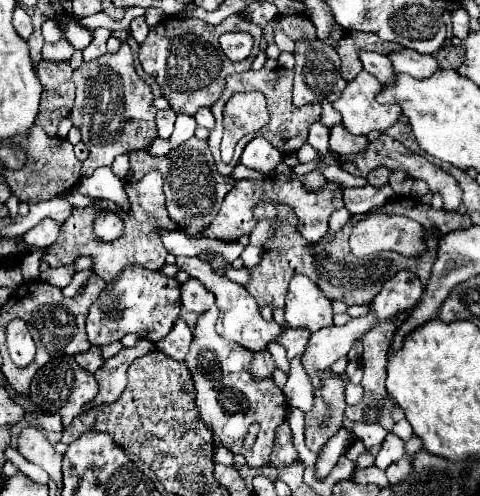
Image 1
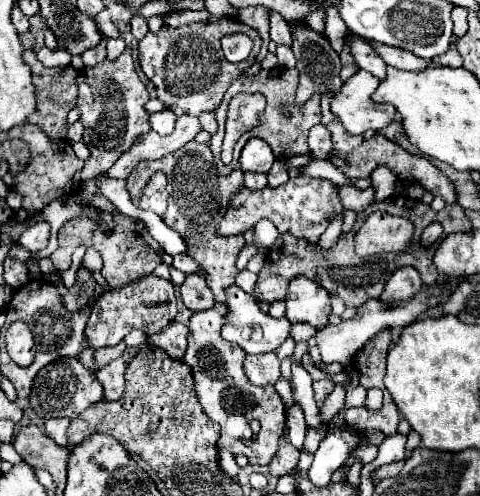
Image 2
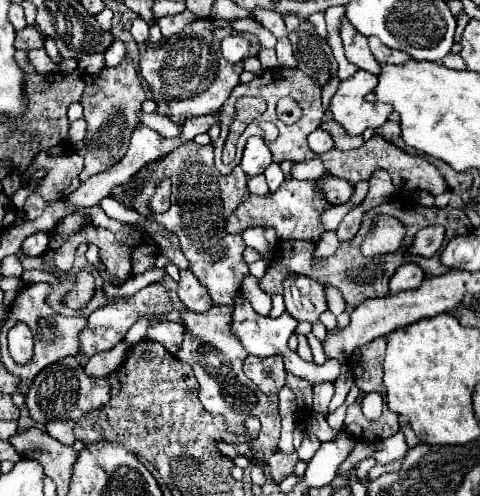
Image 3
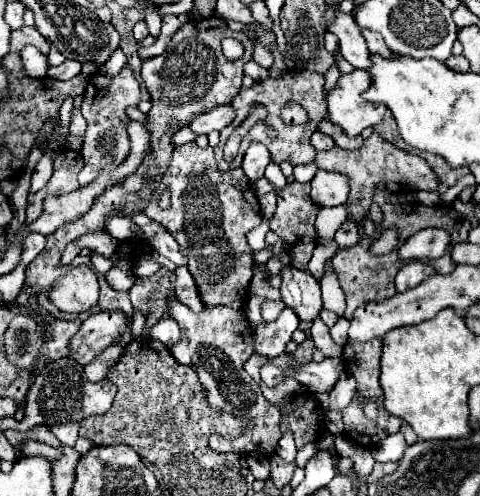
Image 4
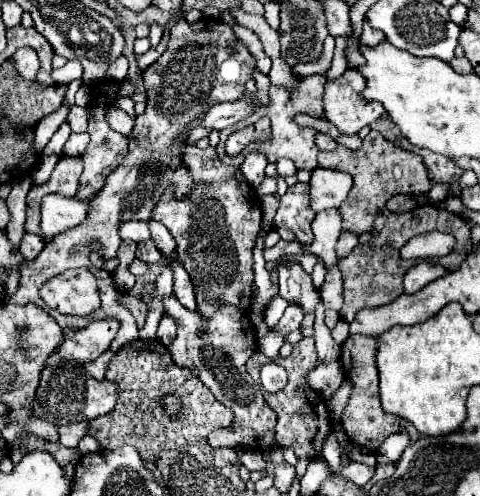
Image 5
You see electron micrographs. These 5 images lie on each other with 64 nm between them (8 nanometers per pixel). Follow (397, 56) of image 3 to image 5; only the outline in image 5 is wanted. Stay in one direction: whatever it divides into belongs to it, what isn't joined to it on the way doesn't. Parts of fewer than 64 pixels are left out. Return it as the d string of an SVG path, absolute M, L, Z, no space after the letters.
M364 20L364 32L362 32L362 36L360 36L360 42L366 44L366 46L370 46L370 48L376 48L382 40L384 40L384 34L382 34L380 30L374 30L374 28Z

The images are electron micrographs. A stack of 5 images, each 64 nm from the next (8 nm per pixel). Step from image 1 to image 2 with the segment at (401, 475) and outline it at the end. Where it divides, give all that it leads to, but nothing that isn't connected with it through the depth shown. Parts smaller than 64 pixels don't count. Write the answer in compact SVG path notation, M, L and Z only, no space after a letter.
M400 460L400 462L392 462L392 464L388 464L388 466L378 468L378 470L376 470L376 476L378 476L378 478L394 478L394 476L400 474L402 468L404 468L404 460Z

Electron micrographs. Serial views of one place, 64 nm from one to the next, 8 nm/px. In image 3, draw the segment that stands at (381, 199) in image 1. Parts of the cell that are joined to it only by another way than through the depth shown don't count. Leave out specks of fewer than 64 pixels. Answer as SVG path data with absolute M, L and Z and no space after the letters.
M328 176L328 178L318 180L318 186L330 204L346 204L354 192L352 184L346 180L340 180L336 176Z

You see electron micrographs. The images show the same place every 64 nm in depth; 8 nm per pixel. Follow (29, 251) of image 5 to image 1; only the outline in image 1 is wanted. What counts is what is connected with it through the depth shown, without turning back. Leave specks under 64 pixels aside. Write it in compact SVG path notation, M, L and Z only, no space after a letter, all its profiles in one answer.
M44 218L38 226L34 226L30 232L24 234L24 242L30 248L48 248L58 240L60 228L62 228L60 222L56 222L52 218Z

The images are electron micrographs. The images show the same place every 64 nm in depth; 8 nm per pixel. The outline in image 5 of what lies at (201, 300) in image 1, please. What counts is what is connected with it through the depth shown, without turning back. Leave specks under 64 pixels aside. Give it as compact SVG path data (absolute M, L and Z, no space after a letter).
M174 262L172 270L174 270L174 296L188 310L196 310L198 308L196 306L196 292L194 292L194 286L192 286L188 272L184 270L184 266L180 262Z

